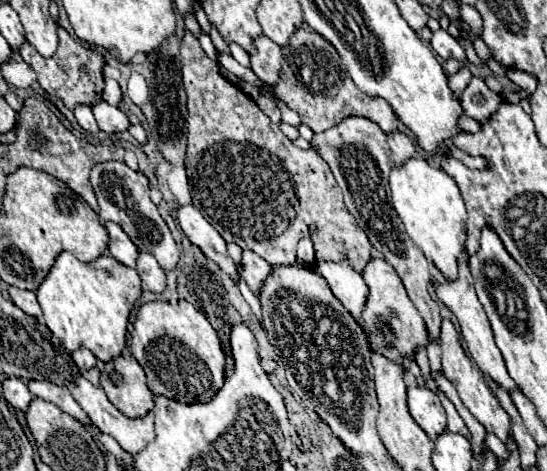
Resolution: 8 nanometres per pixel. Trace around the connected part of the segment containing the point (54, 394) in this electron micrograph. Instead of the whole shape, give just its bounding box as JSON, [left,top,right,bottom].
[27,380,91,426]

